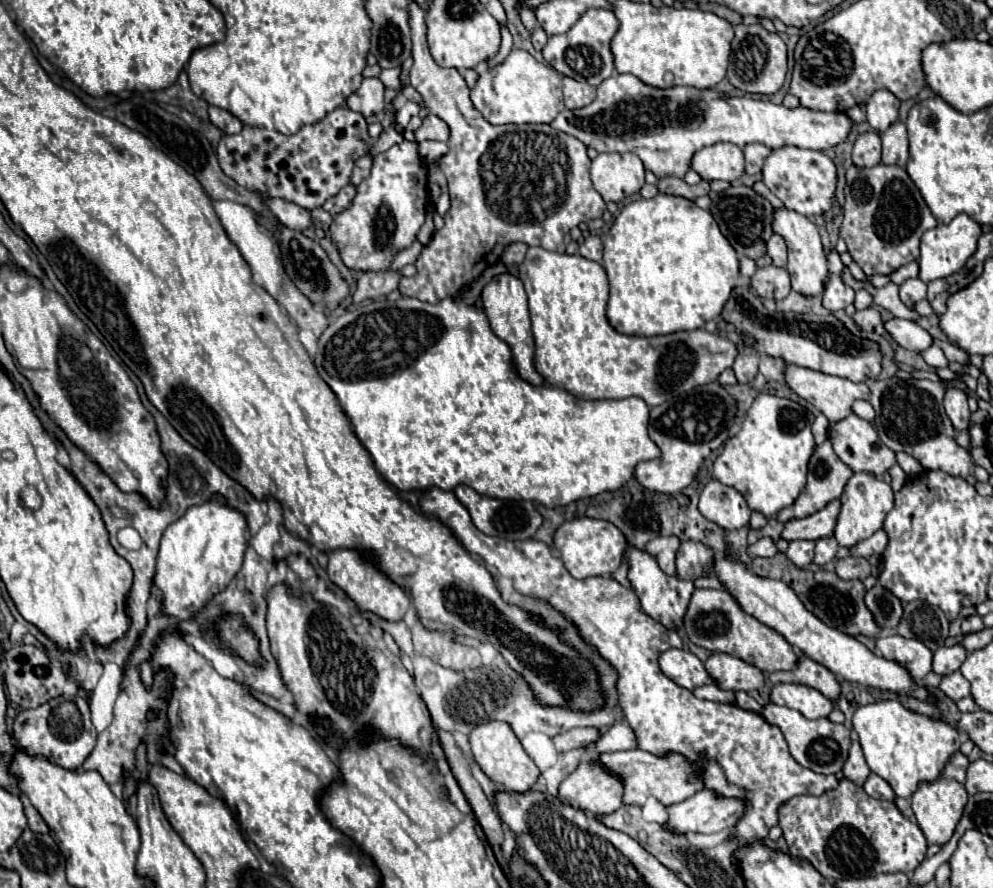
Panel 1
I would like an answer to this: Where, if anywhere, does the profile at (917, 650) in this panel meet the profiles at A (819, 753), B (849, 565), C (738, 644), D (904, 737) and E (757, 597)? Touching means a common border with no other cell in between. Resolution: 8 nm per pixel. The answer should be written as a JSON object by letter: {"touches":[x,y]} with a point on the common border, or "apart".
{"A":"apart","B":"apart","C":"apart","D":"apart","E":{"touches":[900,664]}}

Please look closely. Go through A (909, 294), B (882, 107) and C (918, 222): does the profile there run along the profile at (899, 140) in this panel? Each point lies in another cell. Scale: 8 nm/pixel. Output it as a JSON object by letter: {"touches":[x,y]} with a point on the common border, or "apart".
{"A":"apart","B":{"touches":[888,127]},"C":{"touches":[893,164]}}

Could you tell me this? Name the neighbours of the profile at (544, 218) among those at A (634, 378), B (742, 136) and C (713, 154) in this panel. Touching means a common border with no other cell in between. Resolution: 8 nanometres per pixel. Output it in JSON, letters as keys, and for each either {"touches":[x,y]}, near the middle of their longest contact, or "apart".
{"A":{"touches":[546,249]},"B":{"touches":[569,134]},"C":"apart"}

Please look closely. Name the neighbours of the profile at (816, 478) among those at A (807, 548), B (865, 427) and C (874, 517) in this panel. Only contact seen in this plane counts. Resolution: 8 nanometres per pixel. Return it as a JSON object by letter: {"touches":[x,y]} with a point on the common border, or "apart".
{"A":"apart","B":{"touches":[838,456]},"C":{"touches":[846,485]}}

